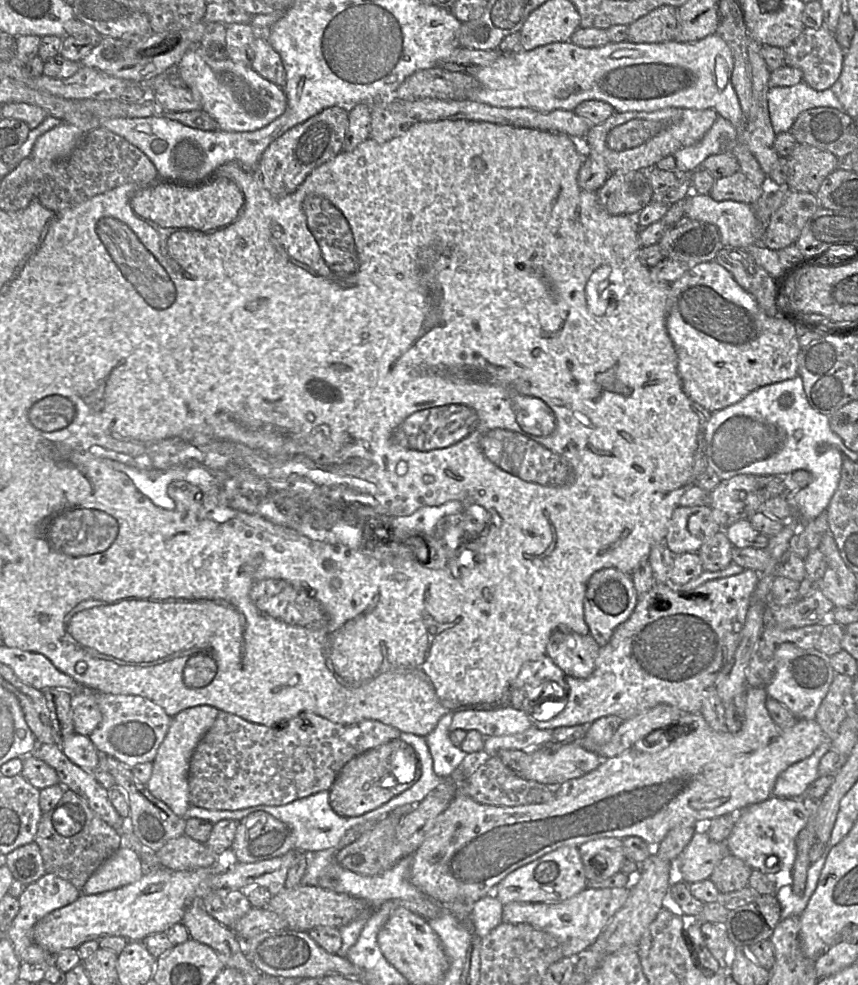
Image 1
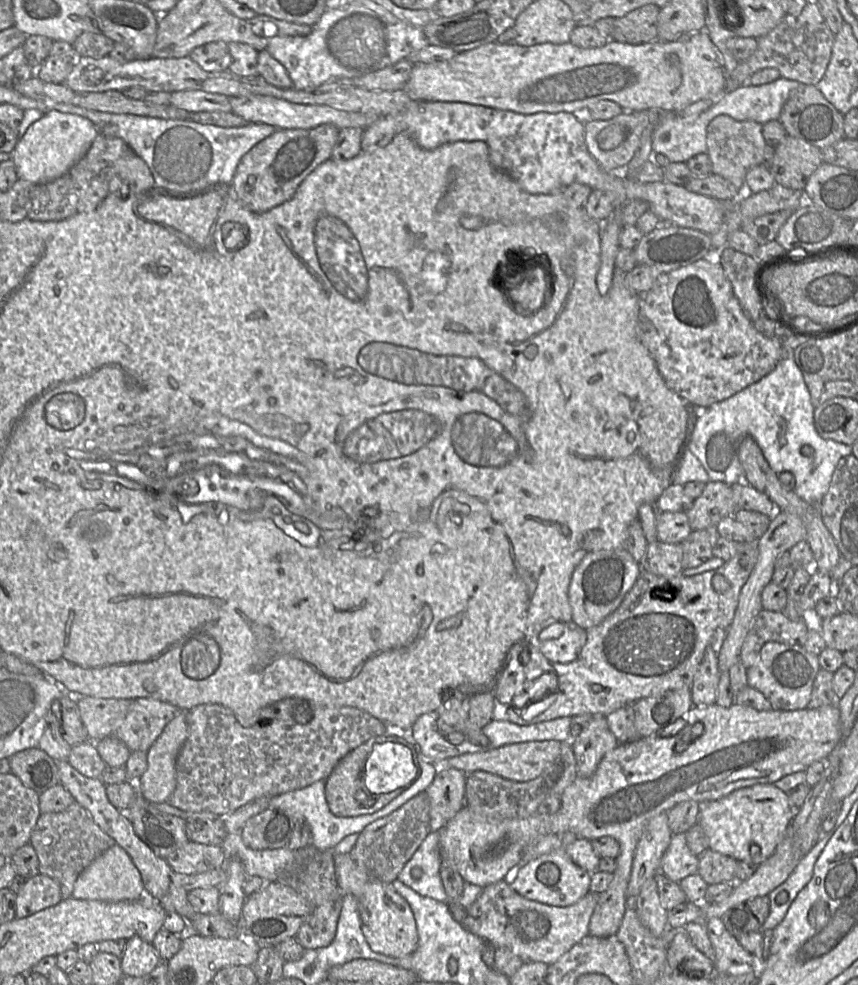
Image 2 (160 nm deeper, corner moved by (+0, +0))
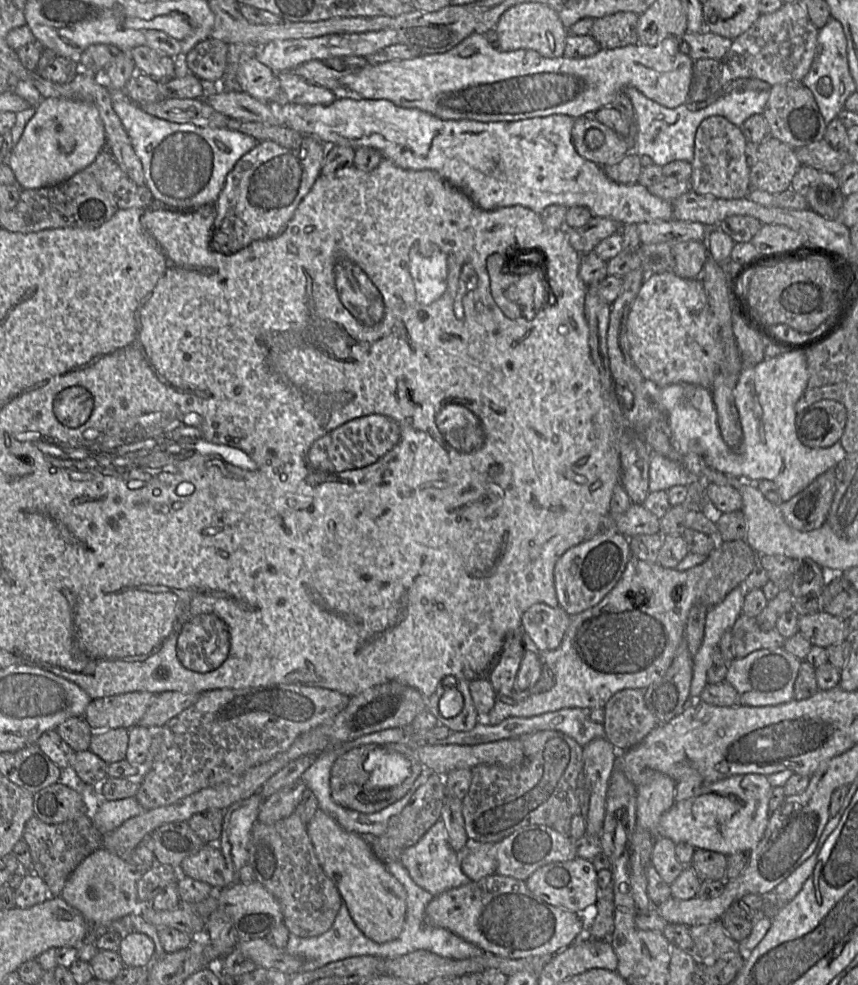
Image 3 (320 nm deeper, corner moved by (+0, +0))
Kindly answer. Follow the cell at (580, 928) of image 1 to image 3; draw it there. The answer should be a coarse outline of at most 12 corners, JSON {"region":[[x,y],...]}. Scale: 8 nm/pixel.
{"region":[[492,874],[434,896],[425,921],[486,953],[555,955],[585,919]]}

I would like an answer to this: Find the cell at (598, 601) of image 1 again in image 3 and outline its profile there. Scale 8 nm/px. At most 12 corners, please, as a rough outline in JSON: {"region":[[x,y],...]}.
{"region":[[602,530],[554,567],[560,607],[598,604],[630,558],[629,539]]}

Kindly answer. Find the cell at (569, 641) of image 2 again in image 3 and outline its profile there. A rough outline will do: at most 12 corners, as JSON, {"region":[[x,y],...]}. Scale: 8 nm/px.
{"region":[[536,603],[522,629],[539,652],[557,649],[570,624],[560,607]]}

